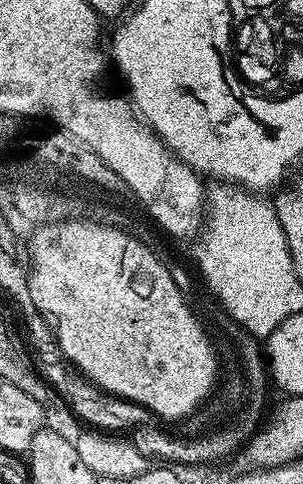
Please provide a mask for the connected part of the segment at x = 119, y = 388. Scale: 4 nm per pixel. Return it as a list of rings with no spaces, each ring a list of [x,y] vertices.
[[[66,220],[66,222],[53,224],[52,238],[33,237],[28,243],[28,257],[30,259],[30,277],[26,289],[27,296],[32,297],[33,304],[45,314],[40,313],[50,323],[54,342],[59,347],[61,355],[97,389],[145,406],[157,419],[184,418],[187,414],[194,413],[204,401],[204,405],[209,401],[210,395],[213,393],[212,385],[216,382],[216,354],[212,351],[212,342],[208,339],[207,332],[200,327],[199,320],[192,315],[192,310],[188,307],[187,300],[184,299],[185,291],[180,283],[171,279],[171,269],[160,263],[162,258],[159,253],[152,251],[145,244],[140,243],[137,238],[128,235],[118,227],[110,227],[96,221]]]

